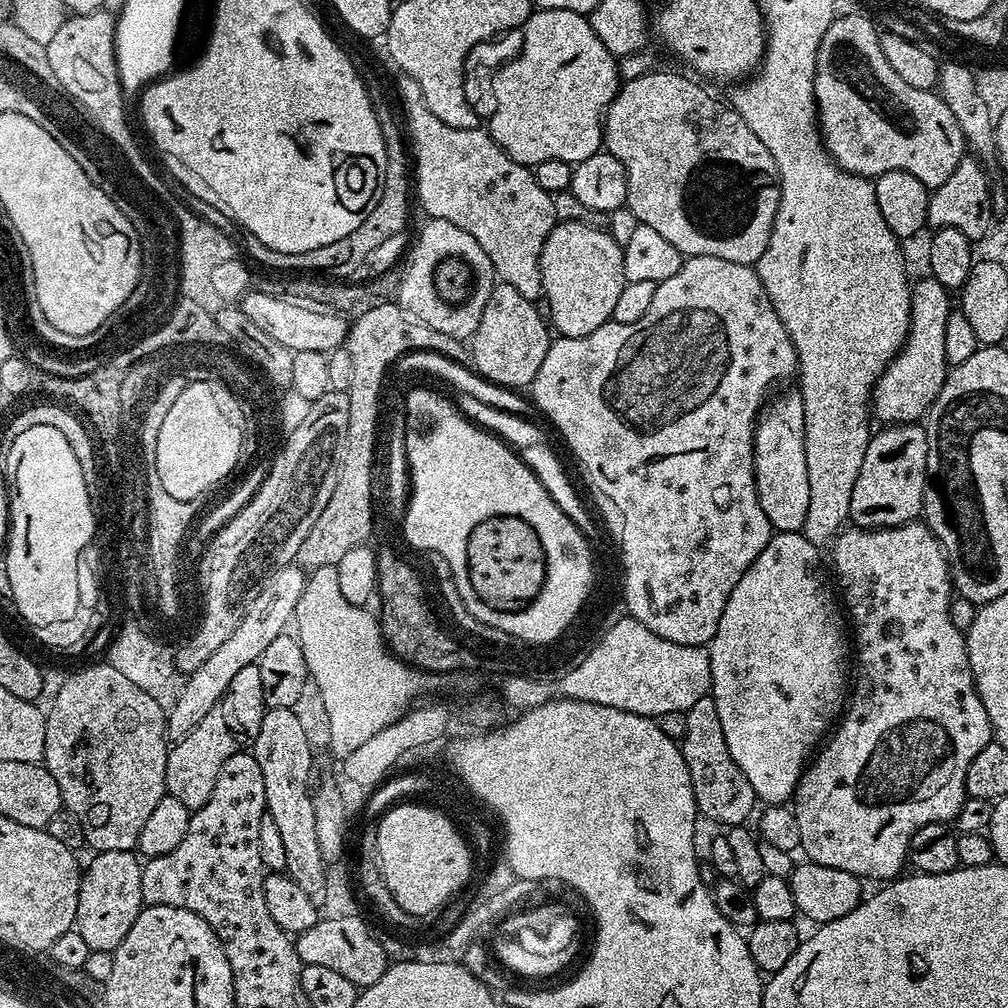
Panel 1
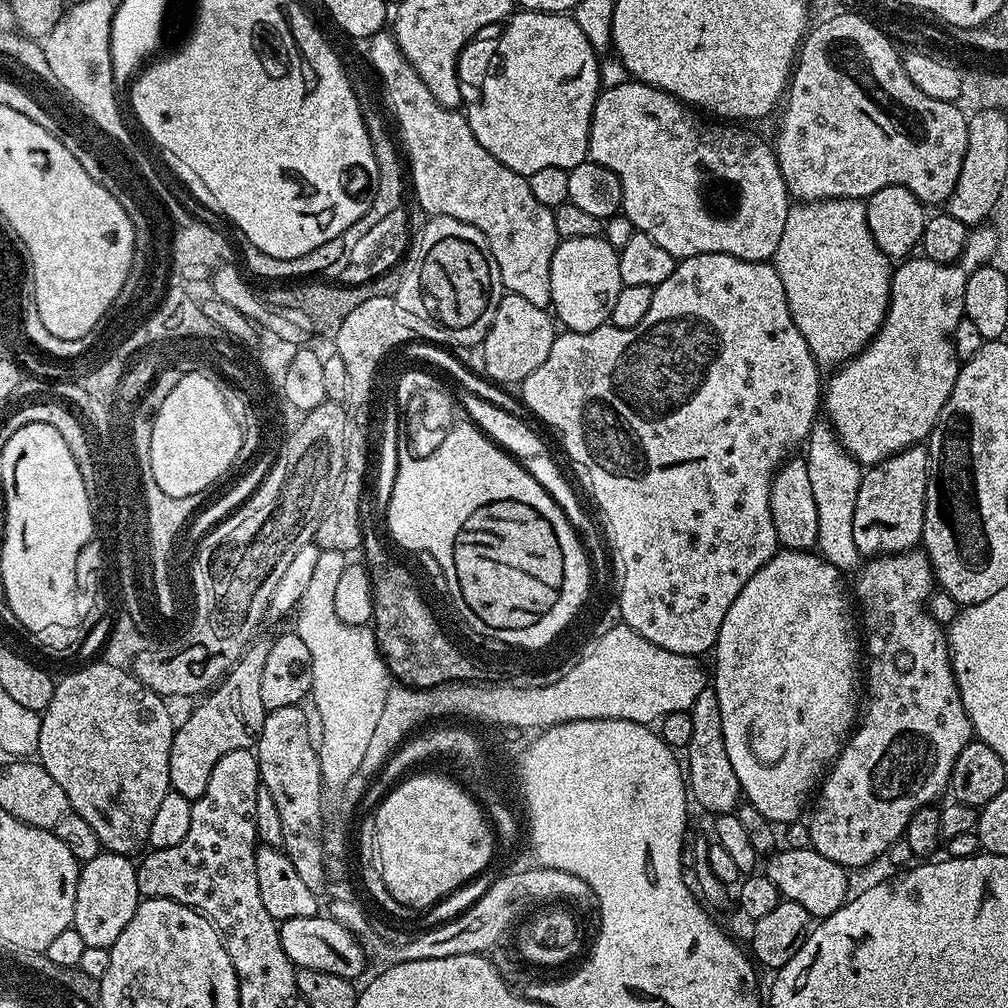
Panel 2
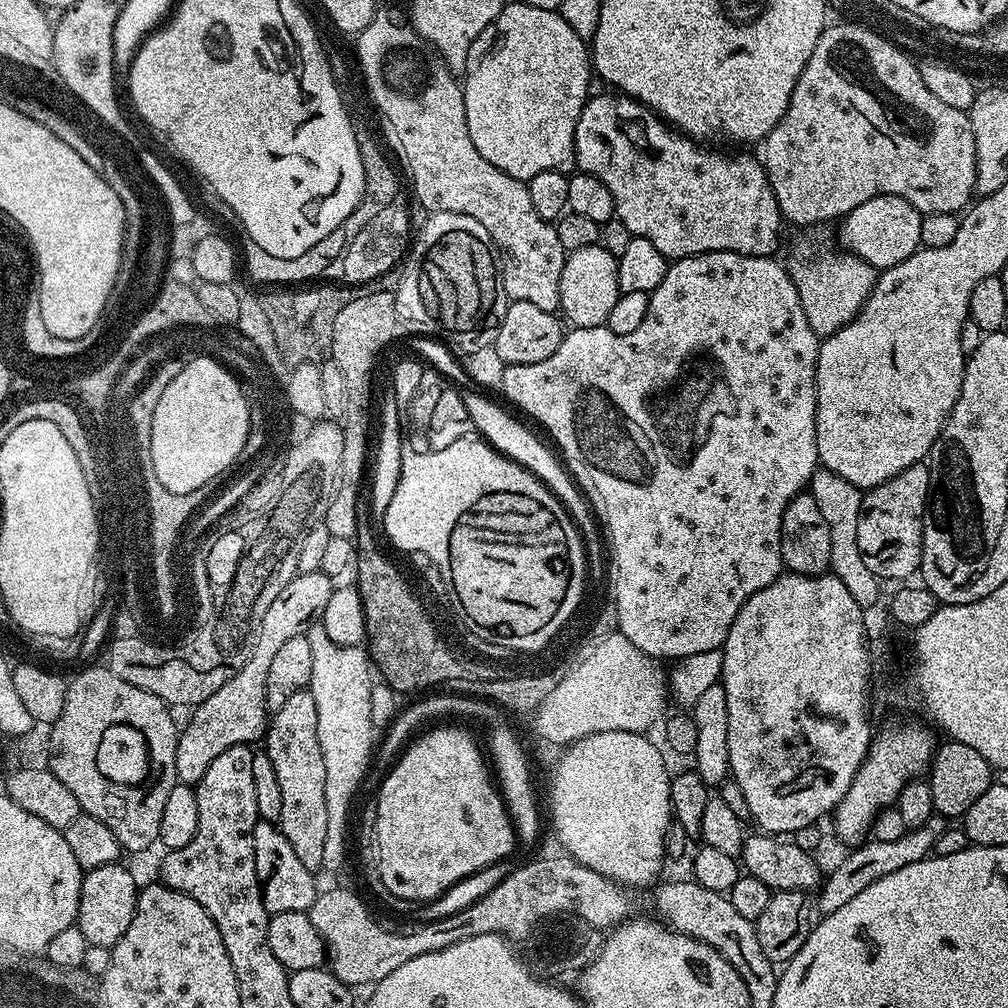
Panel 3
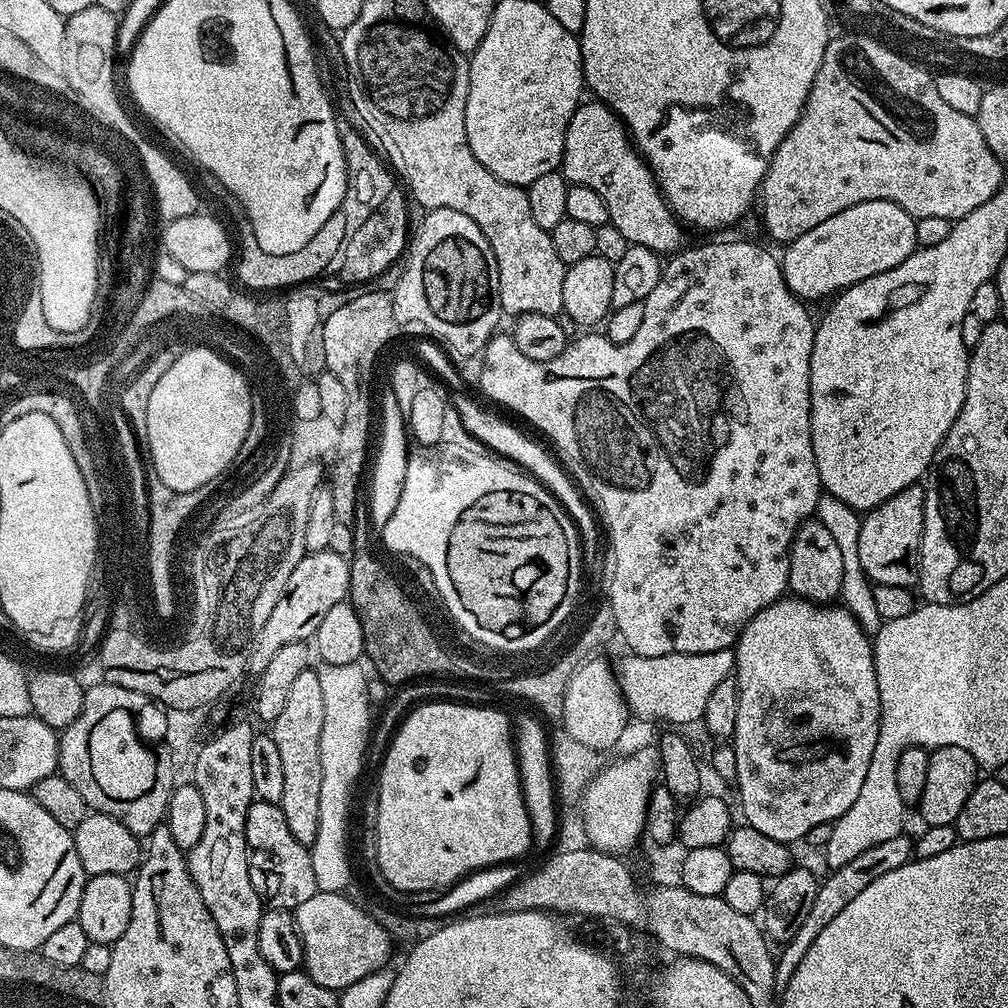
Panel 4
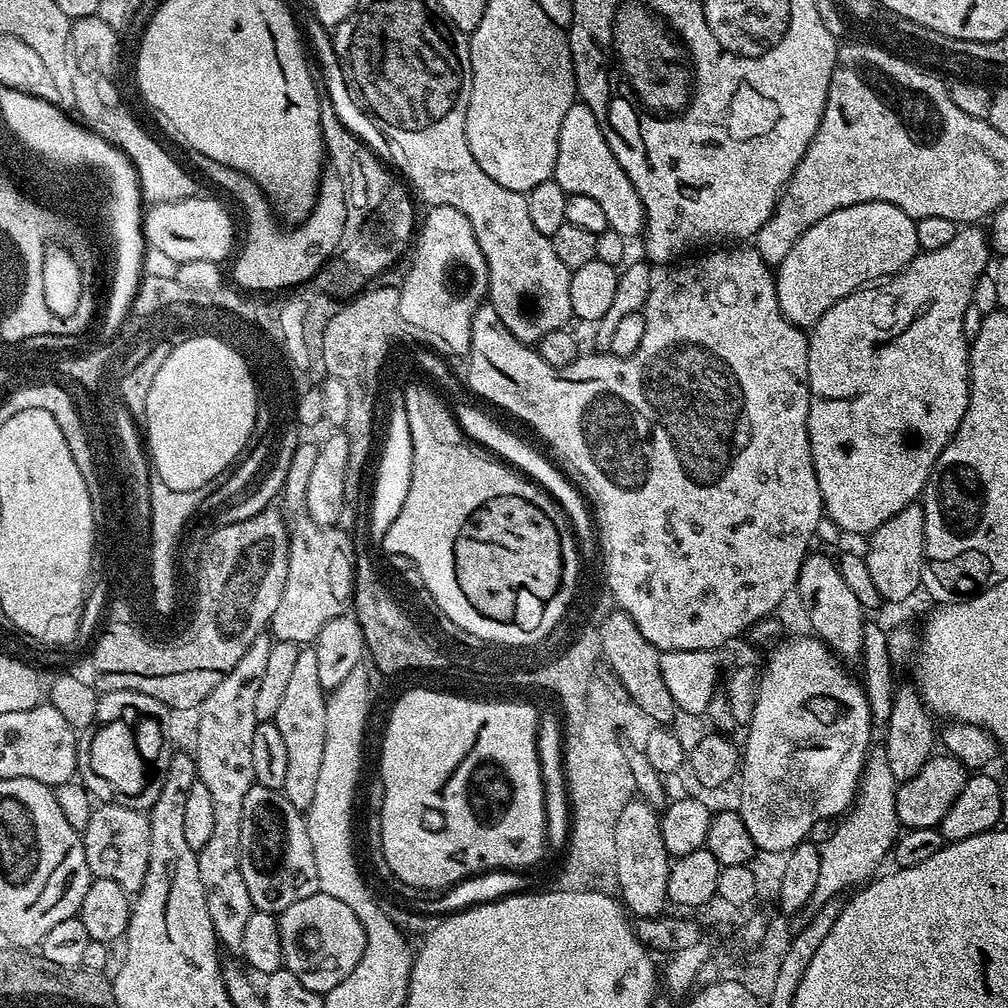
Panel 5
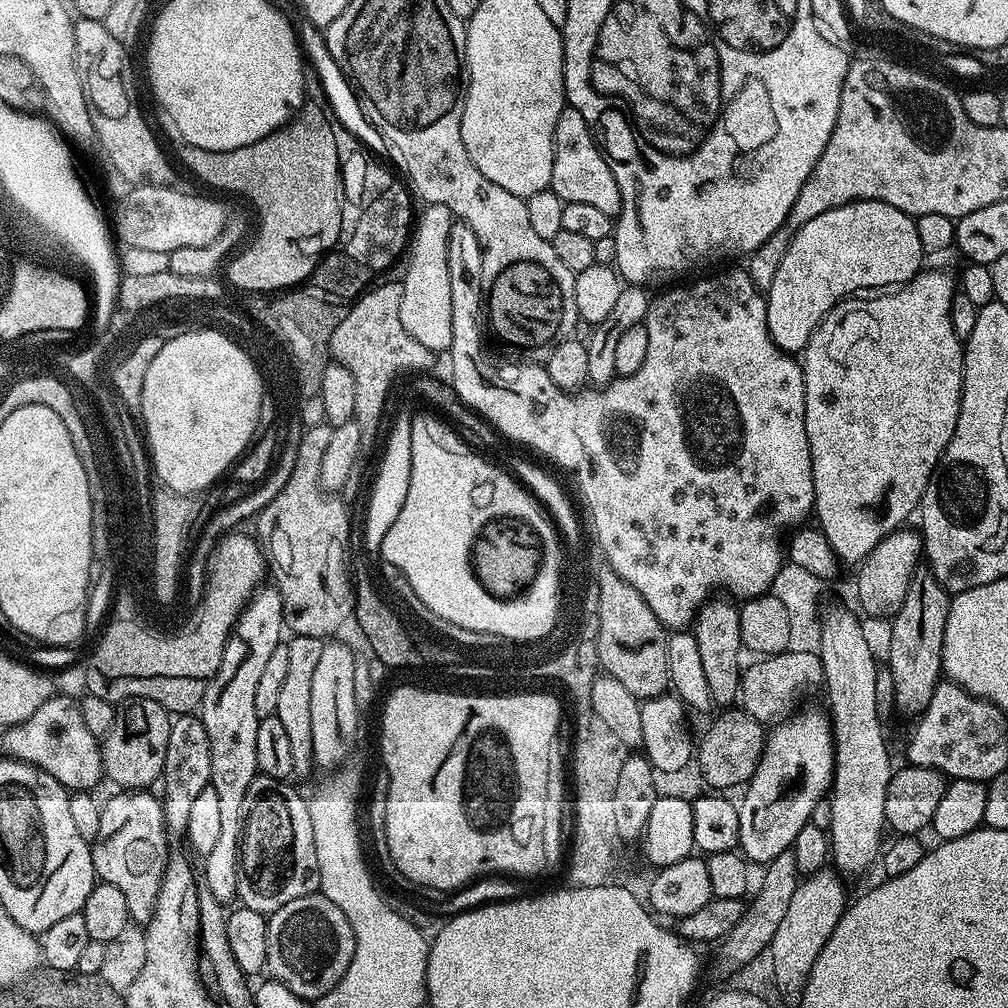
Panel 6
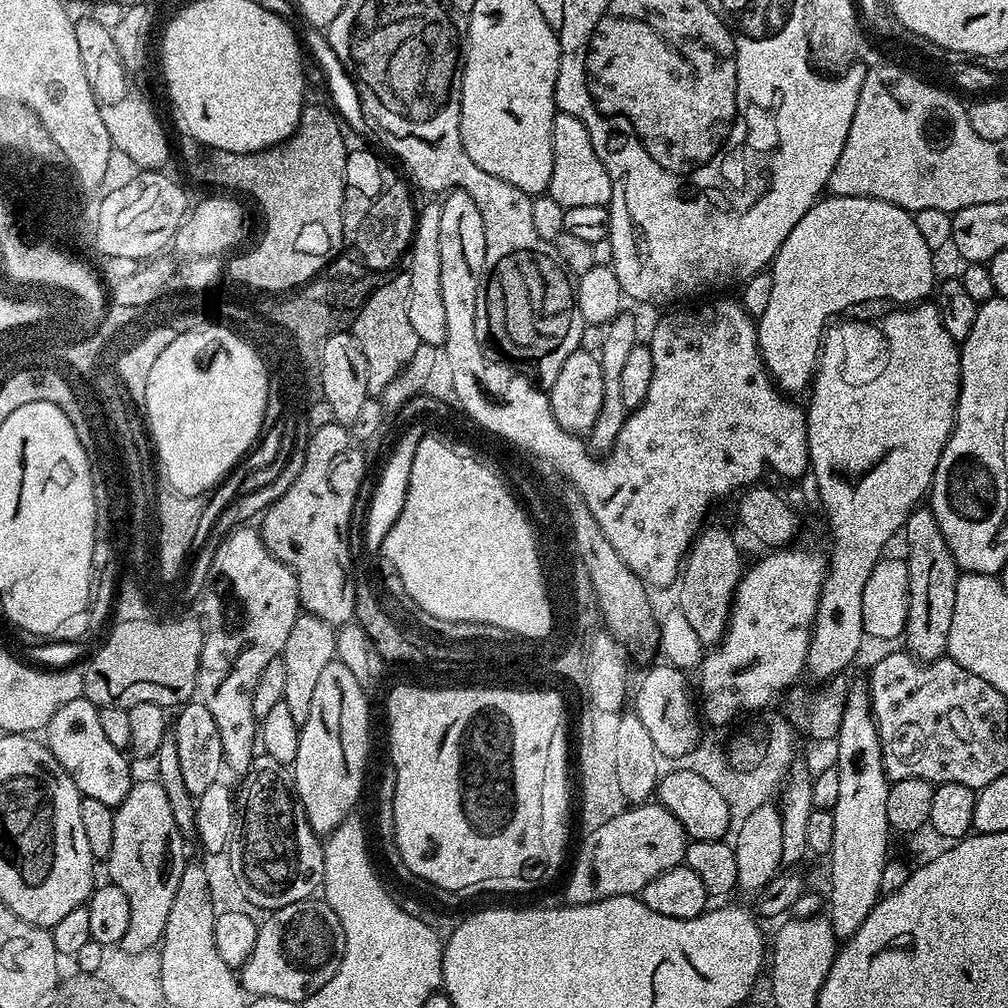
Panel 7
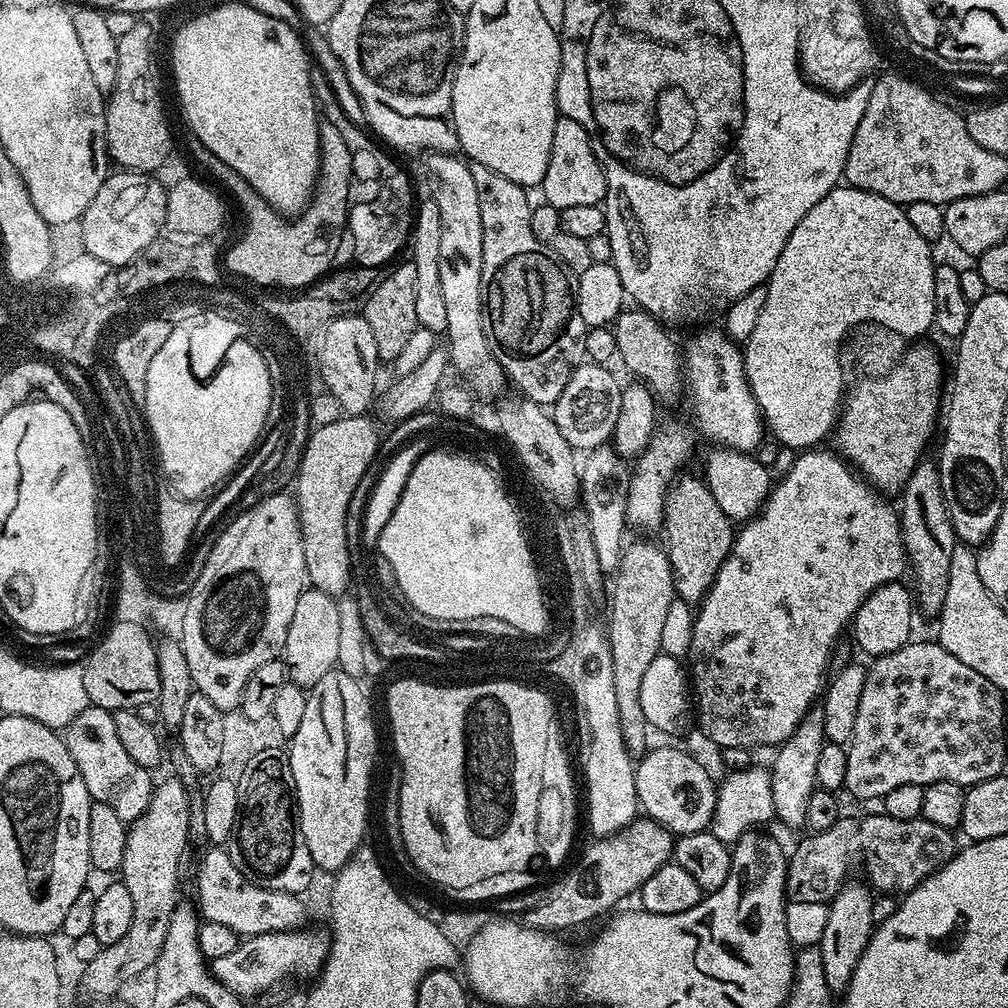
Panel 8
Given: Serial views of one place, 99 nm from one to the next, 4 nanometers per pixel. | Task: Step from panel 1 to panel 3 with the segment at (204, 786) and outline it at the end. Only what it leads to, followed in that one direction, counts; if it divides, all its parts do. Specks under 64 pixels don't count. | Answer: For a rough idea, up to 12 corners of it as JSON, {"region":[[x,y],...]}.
{"region":[[333,577],[282,586],[246,666],[191,709],[176,779],[195,786],[235,744],[265,735],[266,674],[330,602]]}

